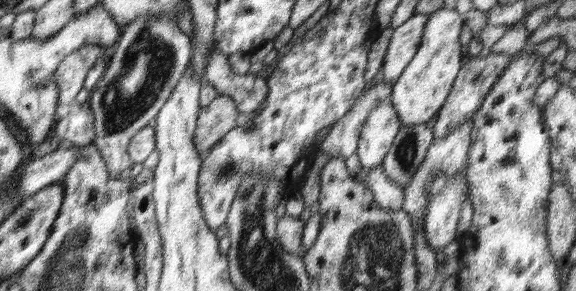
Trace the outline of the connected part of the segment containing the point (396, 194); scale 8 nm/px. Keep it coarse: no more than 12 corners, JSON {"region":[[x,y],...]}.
{"region":[[380,164],[367,170],[373,200],[390,211],[403,209],[404,190]]}

